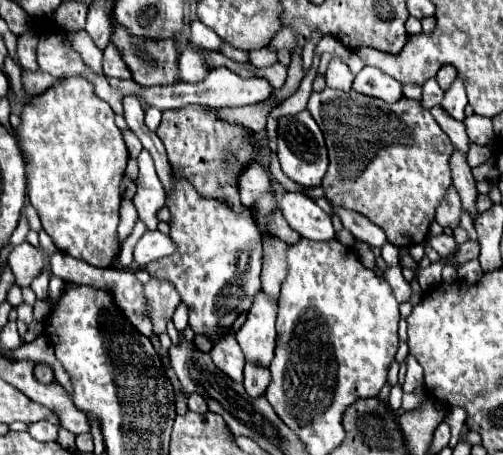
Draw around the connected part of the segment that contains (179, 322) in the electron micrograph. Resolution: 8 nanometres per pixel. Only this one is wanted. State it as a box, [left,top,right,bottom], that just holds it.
[174,305,188,331]

